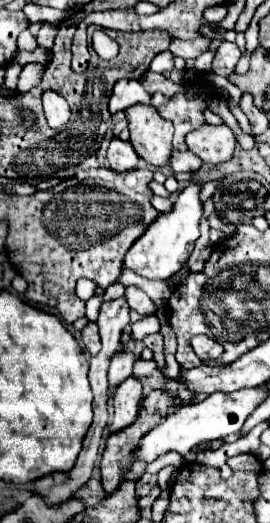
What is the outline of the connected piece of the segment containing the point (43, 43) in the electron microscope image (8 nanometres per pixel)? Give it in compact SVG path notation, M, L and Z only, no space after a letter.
M42 24L38 36L36 36L36 42L40 48L46 48L50 50L52 44L54 44L54 36L56 36L56 30L52 28L52 24Z

